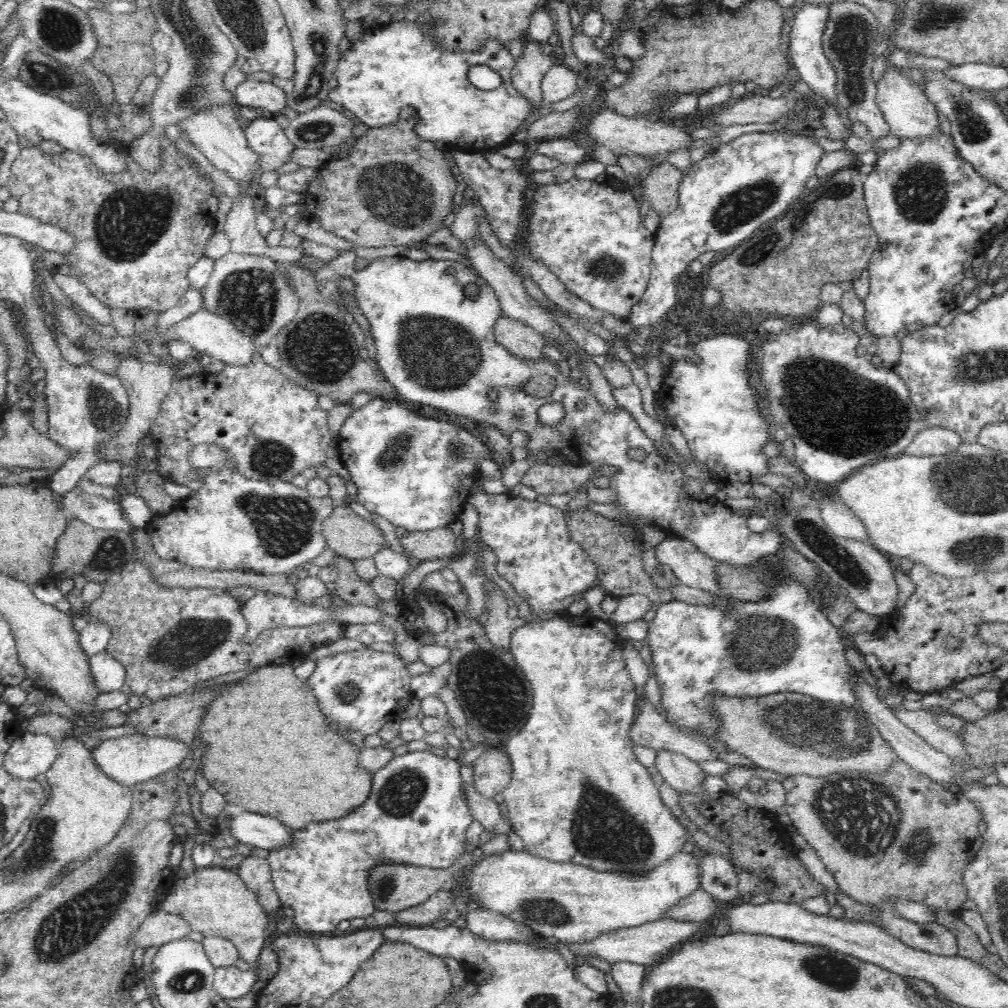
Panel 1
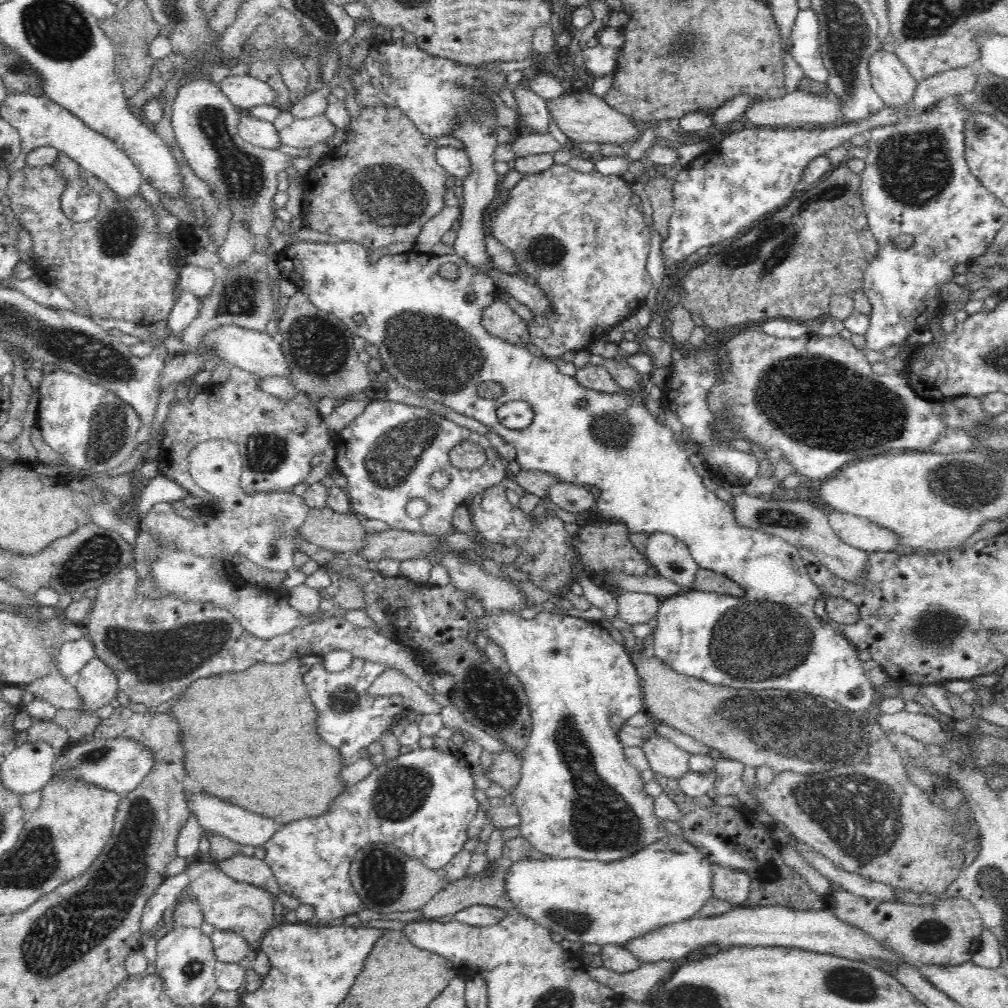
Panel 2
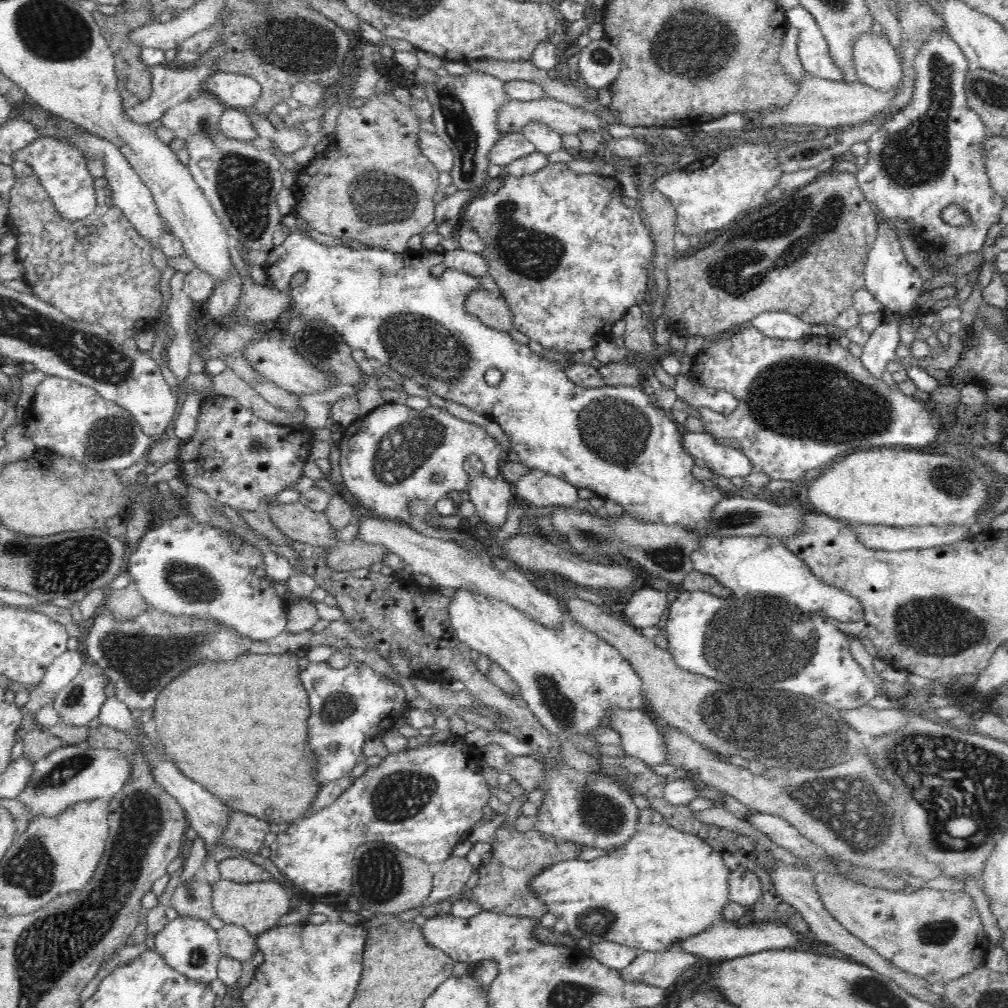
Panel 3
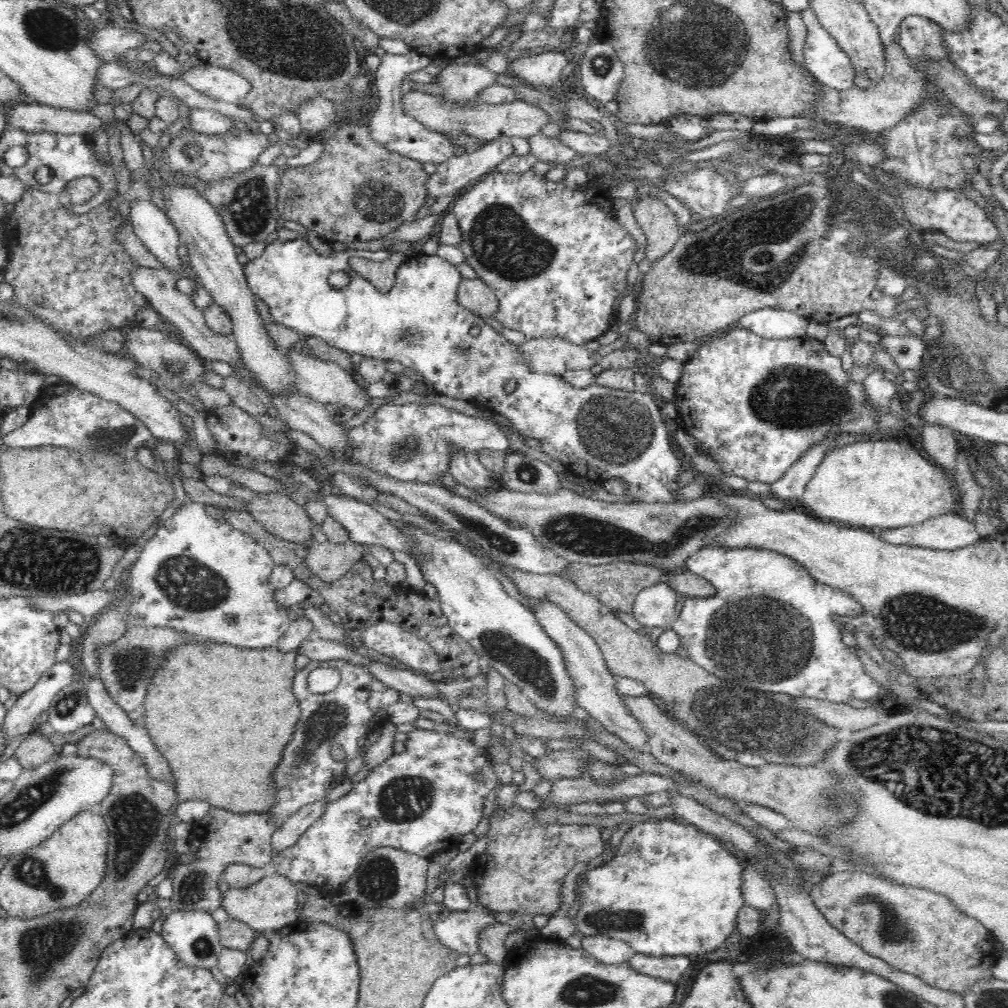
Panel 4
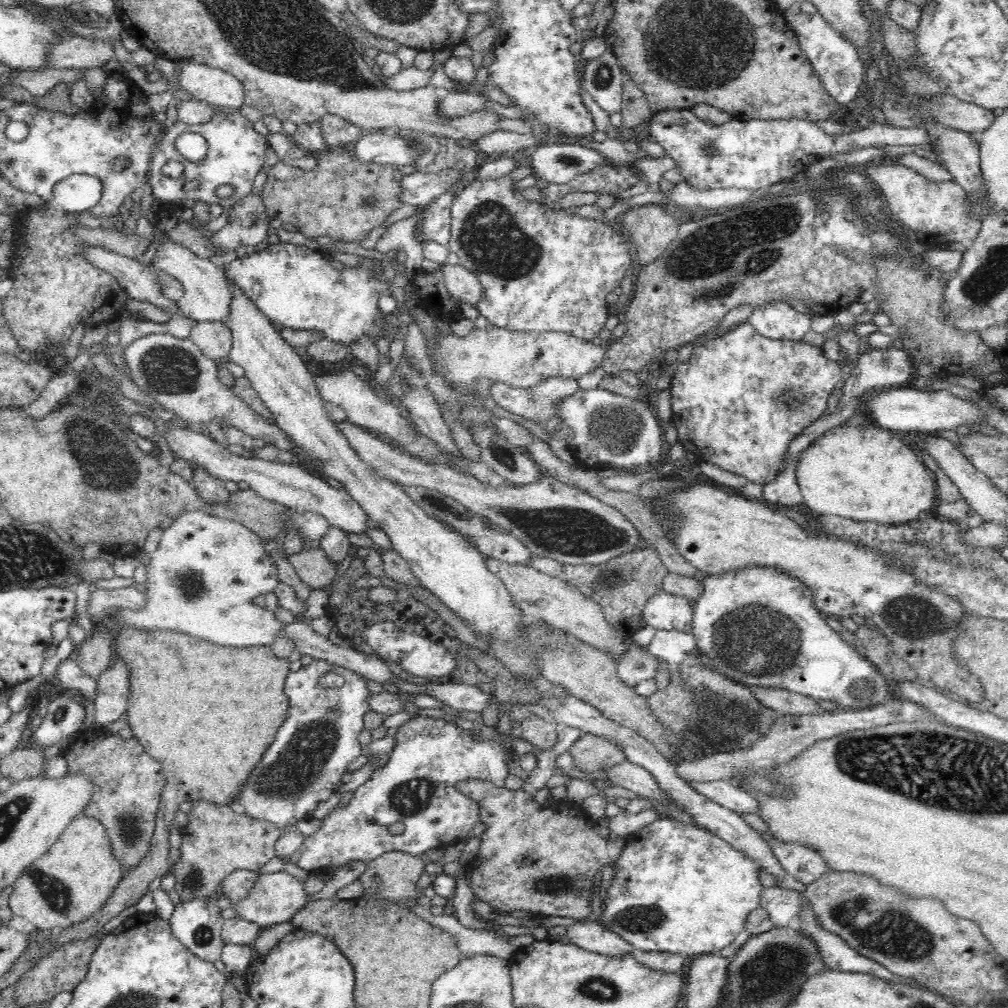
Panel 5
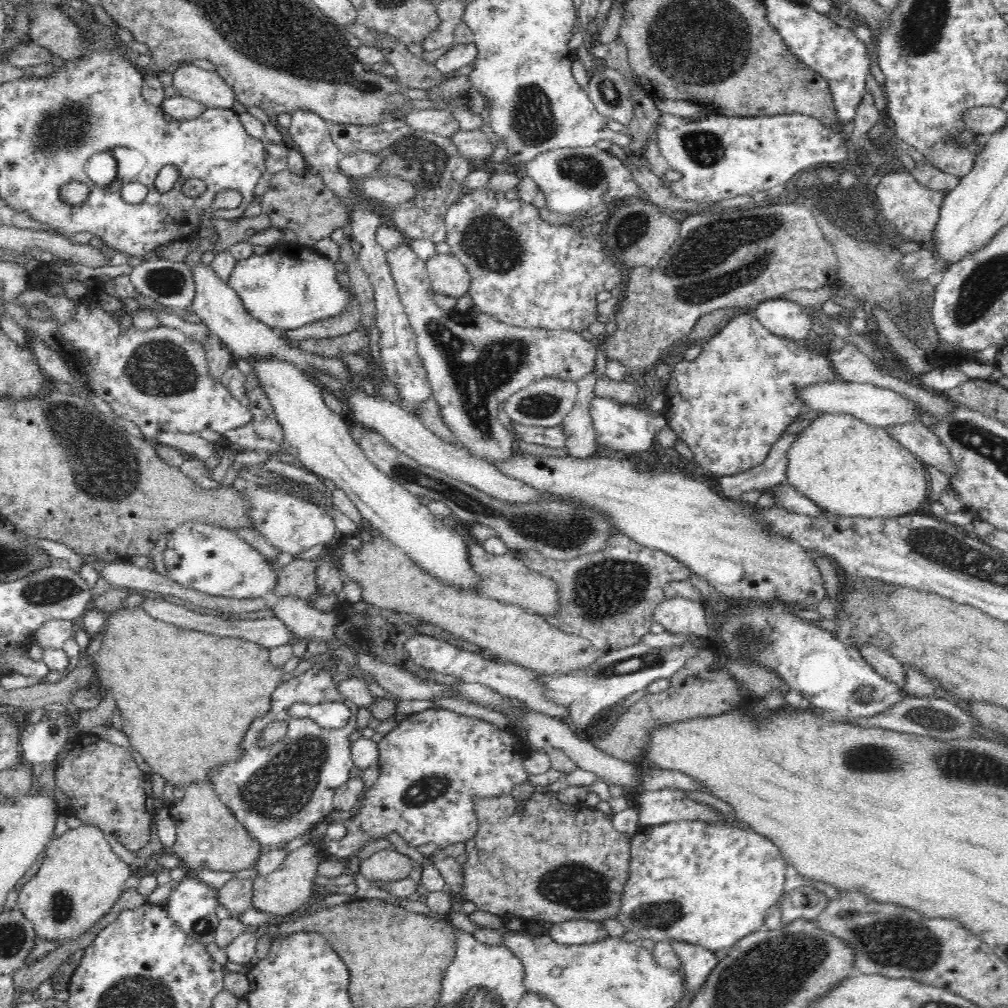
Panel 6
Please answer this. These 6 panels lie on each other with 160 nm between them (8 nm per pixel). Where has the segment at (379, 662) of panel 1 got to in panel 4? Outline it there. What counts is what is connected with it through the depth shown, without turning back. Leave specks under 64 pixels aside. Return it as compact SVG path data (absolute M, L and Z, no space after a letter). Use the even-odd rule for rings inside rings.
M347 660L311 661L296 674L293 687L299 701L302 715L296 724L296 736L288 752L284 752L284 764L280 764L280 776L276 776L279 784L278 804L272 808L271 816L280 821L290 816L305 804L325 797L330 790L343 783L346 764L360 757L358 740L364 734L375 736L383 725L391 722L389 709L400 703L405 696L402 692L383 684L369 668L354 666ZM331 667L340 673L340 684L332 692L313 693L308 688L308 676L312 670ZM332 746L340 746L346 755L345 760L336 761L330 754Z

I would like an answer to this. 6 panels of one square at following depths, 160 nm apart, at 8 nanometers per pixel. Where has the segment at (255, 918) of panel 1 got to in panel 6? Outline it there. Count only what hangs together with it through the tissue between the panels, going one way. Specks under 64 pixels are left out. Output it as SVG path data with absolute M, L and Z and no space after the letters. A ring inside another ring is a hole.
M308 842L292 851L280 866L265 877L257 876L253 880L252 908L264 914L270 914L282 920L300 906L307 905L312 896L314 878L318 876L318 863L324 858L316 842Z

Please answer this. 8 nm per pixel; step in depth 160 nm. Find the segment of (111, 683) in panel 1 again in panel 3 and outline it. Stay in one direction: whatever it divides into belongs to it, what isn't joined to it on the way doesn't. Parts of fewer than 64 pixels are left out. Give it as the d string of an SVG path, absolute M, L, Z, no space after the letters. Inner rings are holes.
M87 660L80 673L56 693L52 702L54 709L66 723L88 725L109 700L106 696L108 682L104 670Z

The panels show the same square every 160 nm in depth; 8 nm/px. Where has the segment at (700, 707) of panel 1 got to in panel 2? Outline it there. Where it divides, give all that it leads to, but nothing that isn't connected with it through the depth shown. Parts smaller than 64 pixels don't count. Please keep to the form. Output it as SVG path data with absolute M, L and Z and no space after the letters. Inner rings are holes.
M338 241L335 244L326 244L326 242L298 242L295 246L276 253L276 261L280 267L280 274L283 277L294 281L298 288L302 289L305 294L308 294L308 297L311 298L311 302L318 309L323 312L328 312L344 321L344 324L348 325L348 329L352 331L353 336L365 338L368 343L375 345L379 350L384 370L389 372L390 378L396 380L398 384L406 386L406 388L412 390L414 394L420 394L424 396L424 398L430 398L430 400L438 402L438 404L449 406L452 410L464 414L464 416L468 416L468 418L475 418L486 427L492 428L504 442L512 444L512 446L517 449L517 456L515 459L522 469L548 472L564 479L564 482L566 483L574 483L579 486L587 483L598 487L601 495L597 500L596 510L604 514L607 519L624 522L631 532L647 532L649 534L666 533L675 536L678 540L684 541L689 546L692 558L700 563L700 568L710 569L726 575L746 589L746 594L742 597L724 595L716 592L694 591L690 589L682 594L674 594L674 596L663 598L659 611L656 614L657 624L656 627L653 628L652 633L652 640L654 640L653 656L656 657L657 660L660 660L666 667L680 675L699 679L702 682L712 685L724 685L730 688L748 690L782 689L790 692L798 690L807 692L812 696L832 700L840 707L856 712L857 714L869 710L874 700L875 686L865 676L862 661L858 659L858 652L852 652L852 650L838 650L838 644L836 644L836 650L830 652L830 650L826 650L826 646L830 646L830 642L828 642L830 636L818 634L818 632L816 632L816 630L820 630L820 626L822 626L822 620L820 620L820 617L815 611L815 602L820 596L820 589L809 577L804 559L800 556L799 550L793 544L786 542L779 536L774 536L772 533L762 532L744 526L742 521L736 518L732 502L722 501L714 491L706 489L704 482L702 482L704 478L696 473L696 470L694 470L694 467L692 467L692 464L689 461L689 453L684 448L685 444L677 442L676 437L674 437L676 434L668 425L658 422L642 403L631 404L627 392L624 392L624 394L617 394L617 392L616 394L608 394L607 392L586 388L583 384L580 384L580 381L574 376L562 374L552 359L548 359L546 356L536 356L530 353L526 347L516 346L515 344L510 344L505 340L496 338L496 336L492 336L492 333L489 333L487 328L484 327L482 318L484 310L492 307L492 304L495 304L498 300L497 285L490 275L479 273L476 268L471 264L468 264L456 253L435 255L431 252L418 252L413 248L405 253L392 255L386 253L374 264L368 260L369 255L370 250L366 249L363 245L352 241ZM448 262L458 266L458 277L454 280L444 278L439 273L440 266ZM470 294L475 297L472 302L468 302L467 300L467 296ZM356 316L362 316L362 318L364 318L362 324L358 324L358 322L354 320ZM488 380L498 382L503 388L503 394L500 397L496 399L487 399L478 395L477 387L482 382ZM519 399L525 400L531 406L533 410L533 421L528 427L523 429L509 429L504 427L496 417L496 410L505 402ZM582 400L586 400L586 406L584 407L580 405ZM824 640L826 640L826 642L824 642Z

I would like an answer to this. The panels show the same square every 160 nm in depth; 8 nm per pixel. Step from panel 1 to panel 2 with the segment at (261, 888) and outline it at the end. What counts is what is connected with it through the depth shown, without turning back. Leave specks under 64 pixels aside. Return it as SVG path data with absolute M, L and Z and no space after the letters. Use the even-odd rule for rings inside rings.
M237 854L229 859L216 862L216 864L234 880L259 886L268 891L271 896L280 894L276 877L265 859Z

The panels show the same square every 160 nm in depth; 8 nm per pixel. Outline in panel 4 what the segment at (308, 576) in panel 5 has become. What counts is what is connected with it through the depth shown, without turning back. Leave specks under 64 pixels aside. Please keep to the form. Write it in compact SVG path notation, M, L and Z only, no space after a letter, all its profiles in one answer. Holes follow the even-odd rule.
M350 538L343 543L327 540L309 548L306 563L320 579L334 583L338 582L356 562L360 562L370 553L370 547Z

